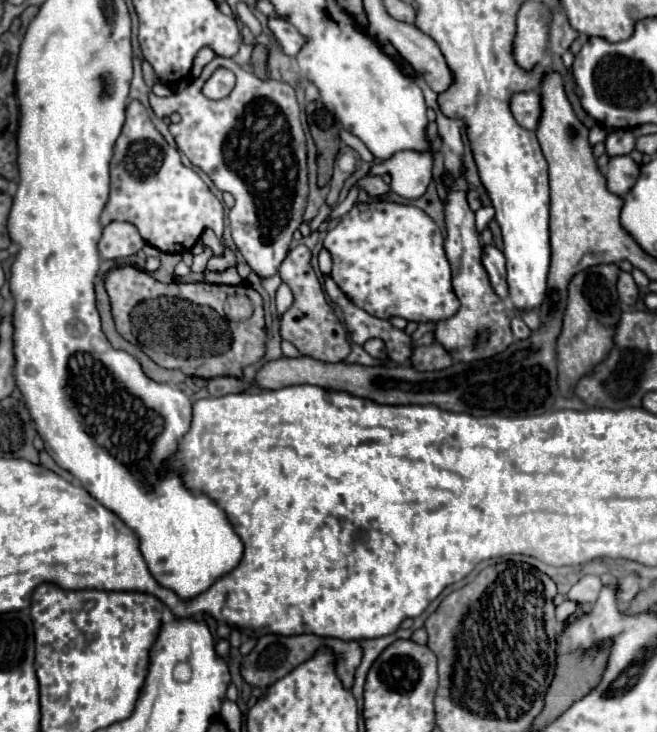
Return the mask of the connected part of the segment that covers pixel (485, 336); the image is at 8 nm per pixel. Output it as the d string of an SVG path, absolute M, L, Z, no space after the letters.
M462 167L462 175L456 177L446 187L446 201L444 201L444 223L448 231L444 249L452 267L452 287L456 297L460 299L460 309L452 317L438 321L434 329L436 343L440 343L452 355L452 359L460 363L488 359L490 355L506 351L506 347L514 343L514 335L510 331L514 309L510 307L510 303L506 303L492 291L488 275L482 267L482 245L474 227L474 211L466 201L468 189L470 187Z

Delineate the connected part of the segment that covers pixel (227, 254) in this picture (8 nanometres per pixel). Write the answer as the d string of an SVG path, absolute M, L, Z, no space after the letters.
M224 247L224 253L221 256L213 255L207 262L206 268L211 271L222 273L230 267L236 267L238 261L236 261L236 255L234 251L231 251L228 247Z

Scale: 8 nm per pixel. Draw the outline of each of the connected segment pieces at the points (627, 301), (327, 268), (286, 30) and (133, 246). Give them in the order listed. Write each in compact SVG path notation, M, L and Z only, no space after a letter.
M620 271L616 289L618 289L618 297L620 297L620 301L624 305L634 305L636 303L636 299L638 299L638 287L636 287L636 283L634 283L630 273Z
M322 248L318 255L318 264L322 274L331 276L332 258L325 248Z
M268 17L268 27L286 55L296 55L304 45L304 37L288 21L282 21L278 17Z
M112 221L104 227L102 239L98 243L102 259L122 259L138 253L144 247L144 239L138 235L136 227L122 221Z

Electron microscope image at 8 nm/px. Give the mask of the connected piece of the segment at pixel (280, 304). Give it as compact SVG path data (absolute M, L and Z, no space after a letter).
M282 283L280 289L278 289L278 293L276 293L276 309L278 309L278 315L282 315L282 311L286 311L292 301L294 301L294 297L292 297L290 287Z

